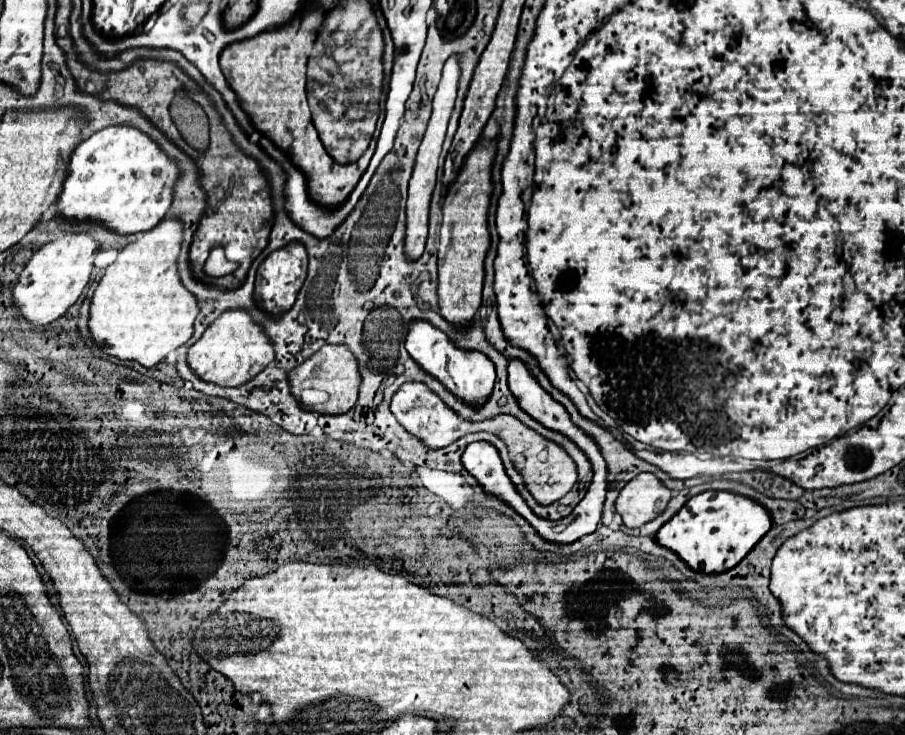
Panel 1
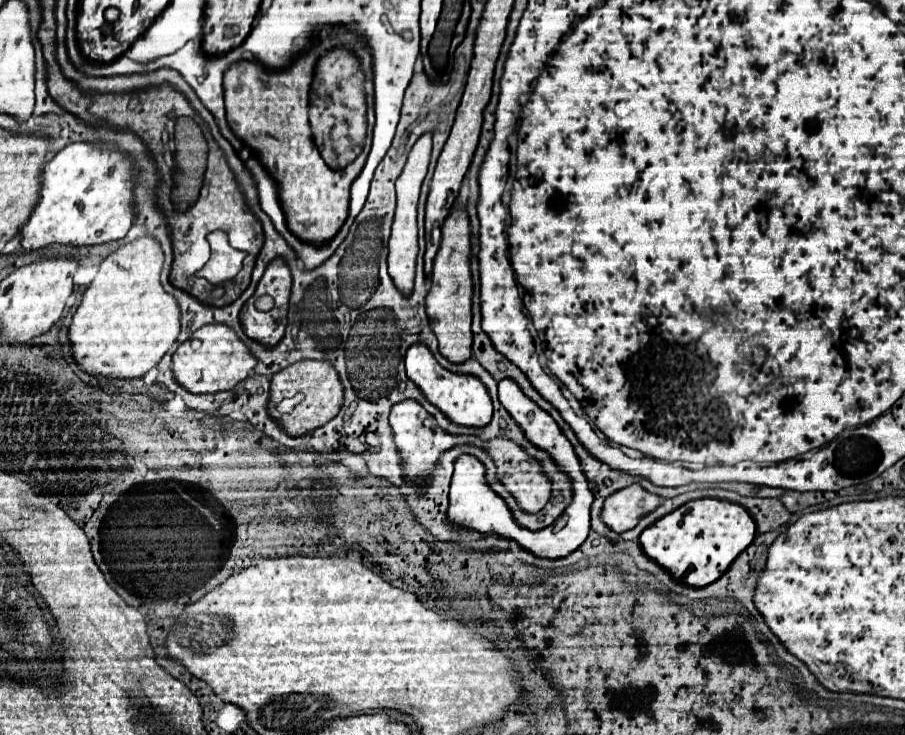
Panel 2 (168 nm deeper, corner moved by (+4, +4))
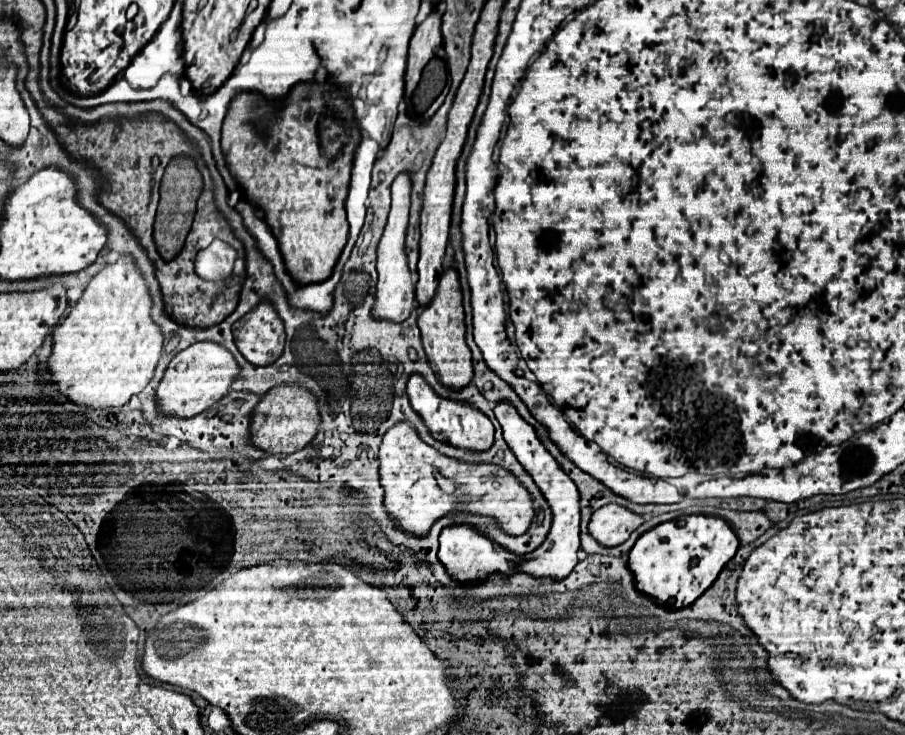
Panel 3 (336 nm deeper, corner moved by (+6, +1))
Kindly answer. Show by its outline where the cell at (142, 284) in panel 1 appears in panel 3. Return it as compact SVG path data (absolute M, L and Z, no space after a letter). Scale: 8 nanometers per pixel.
M124 254L114 264L102 268L90 280L90 284L84 290L84 296L72 306L64 322L54 328L52 336L54 348L48 360L48 370L52 372L52 380L58 384L58 390L68 400L88 404L92 408L122 406L134 394L142 392L154 376L154 368L160 360L164 346L164 334L160 326L152 320L152 296L134 256Z

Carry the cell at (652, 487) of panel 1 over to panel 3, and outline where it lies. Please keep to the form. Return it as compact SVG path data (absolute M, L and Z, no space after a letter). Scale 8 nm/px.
M612 502L592 514L588 530L598 542L604 542L604 546L616 546L626 542L642 522L644 516Z

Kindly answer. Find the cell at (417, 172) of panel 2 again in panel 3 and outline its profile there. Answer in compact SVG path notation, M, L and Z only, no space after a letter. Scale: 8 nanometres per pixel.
M400 172L392 184L392 208L388 216L386 230L382 234L382 240L378 244L378 286L376 286L376 304L374 304L374 316L386 318L394 322L402 322L410 316L416 296L414 296L414 282L408 268L408 256L406 256L406 230L408 230L408 212L410 212L410 190L412 190L412 178L410 172Z

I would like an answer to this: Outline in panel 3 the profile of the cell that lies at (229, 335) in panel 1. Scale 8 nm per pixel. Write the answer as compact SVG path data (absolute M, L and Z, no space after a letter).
M196 342L182 352L178 352L168 364L164 378L156 390L156 400L164 414L174 414L180 418L190 418L208 410L222 396L230 392L232 382L240 374L240 366L234 356L218 342Z

